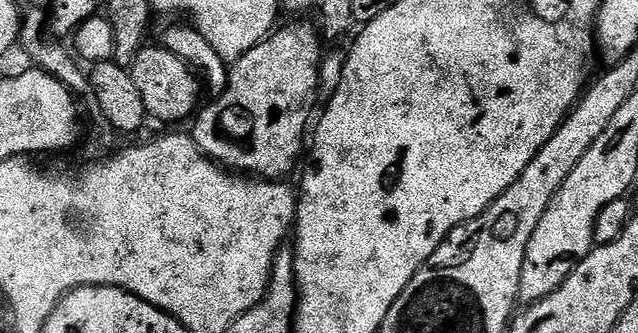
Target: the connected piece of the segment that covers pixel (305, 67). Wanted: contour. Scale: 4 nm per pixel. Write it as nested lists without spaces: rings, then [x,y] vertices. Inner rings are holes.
[[[293,20],[290,26],[282,25],[274,29],[268,38],[255,44],[251,52],[232,63],[224,92],[216,95],[212,99],[213,103],[205,111],[202,109],[192,123],[191,137],[205,153],[205,157],[230,171],[256,176],[262,180],[288,179],[287,176],[296,168],[297,161],[300,158],[302,161],[307,135],[318,109],[317,89],[321,86],[321,42],[323,43],[318,27],[316,30],[311,23],[305,21],[309,20]]]

